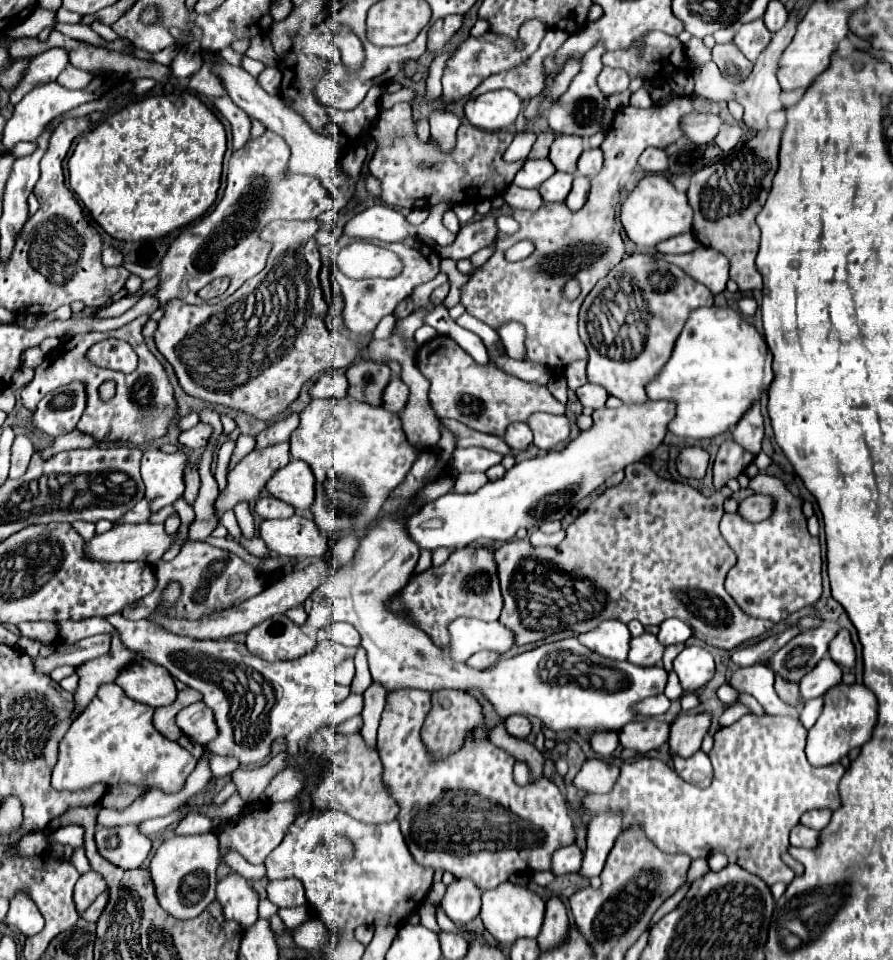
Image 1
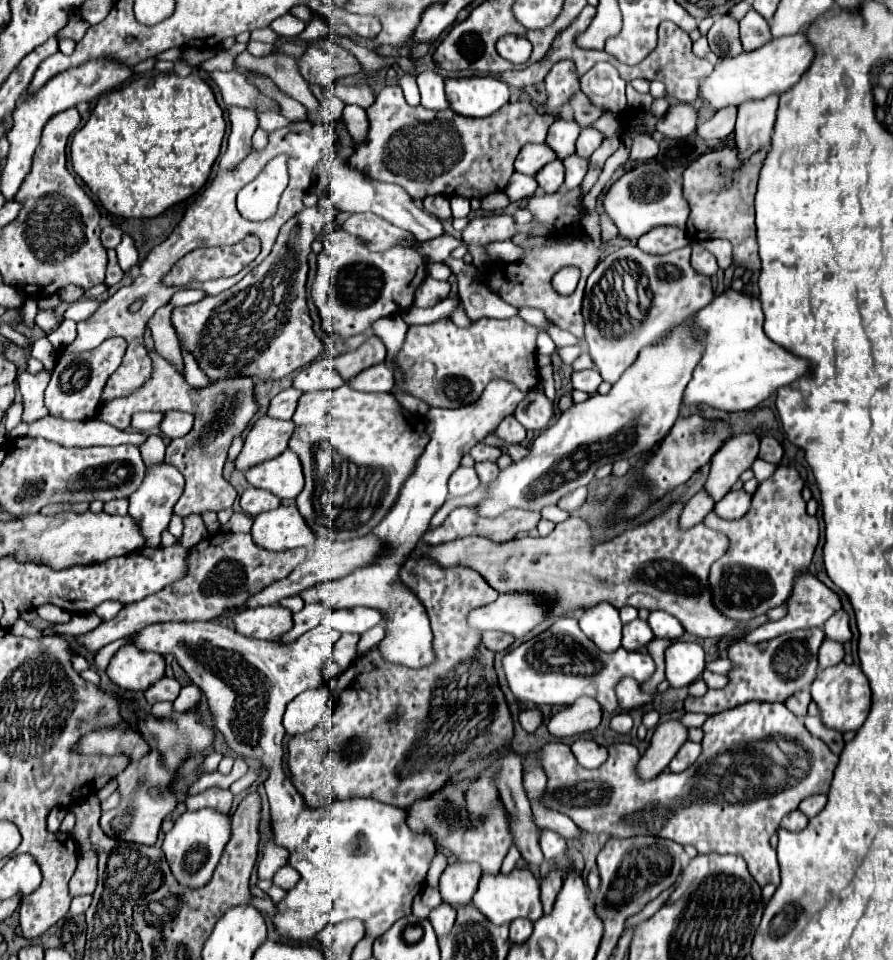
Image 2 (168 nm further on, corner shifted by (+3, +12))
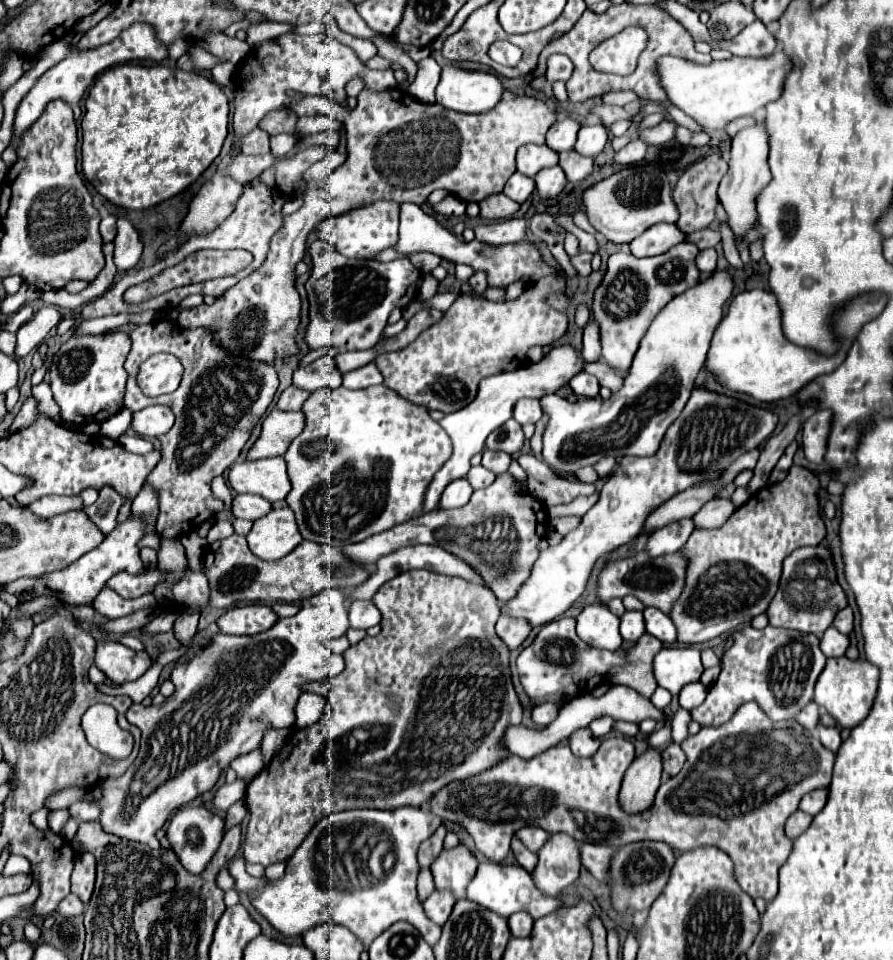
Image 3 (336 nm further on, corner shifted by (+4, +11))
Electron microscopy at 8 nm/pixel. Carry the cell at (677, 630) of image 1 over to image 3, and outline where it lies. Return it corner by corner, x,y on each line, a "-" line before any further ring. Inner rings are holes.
645,608
645,626
647,626
647,632
655,638
659,638
661,642
675,642
677,640
677,630
675,630
675,624
673,620
663,614
661,610
657,608

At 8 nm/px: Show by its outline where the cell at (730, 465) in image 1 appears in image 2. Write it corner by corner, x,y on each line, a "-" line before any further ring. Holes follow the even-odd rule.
696,493
682,509
680,513
680,519
678,519
678,527
684,531
684,529
690,529
698,523
702,523
702,519
706,517
706,513
710,513
714,507
714,501
704,493

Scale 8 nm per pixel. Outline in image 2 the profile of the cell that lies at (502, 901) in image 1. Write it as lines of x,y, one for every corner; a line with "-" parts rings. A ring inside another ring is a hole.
512,869
508,875
488,875
480,877
478,891
474,893
474,905
496,925
504,925
514,921
516,917
528,917
536,921
542,917
542,903
540,903
540,883
528,869

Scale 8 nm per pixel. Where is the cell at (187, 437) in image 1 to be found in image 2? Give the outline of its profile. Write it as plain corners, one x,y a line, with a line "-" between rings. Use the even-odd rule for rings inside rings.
166,411
166,413
162,413
162,421
160,421
158,429
162,435
176,439
176,437
186,435
186,431
190,431
190,423
194,423
192,415
186,415
180,411

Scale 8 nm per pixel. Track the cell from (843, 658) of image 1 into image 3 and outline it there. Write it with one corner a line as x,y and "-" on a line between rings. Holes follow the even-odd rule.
843,608
841,612
837,612
835,620
833,620
833,626
841,632
841,634
849,634
853,630
853,612
851,608

